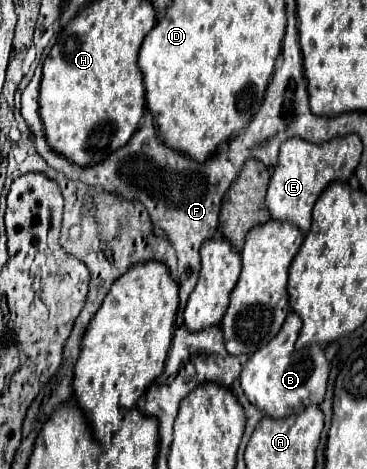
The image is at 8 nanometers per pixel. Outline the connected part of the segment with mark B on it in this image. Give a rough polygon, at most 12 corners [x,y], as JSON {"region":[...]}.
{"region":[[301,319],[241,371],[247,399],[283,417],[325,397],[329,363],[319,345],[297,349]]}

